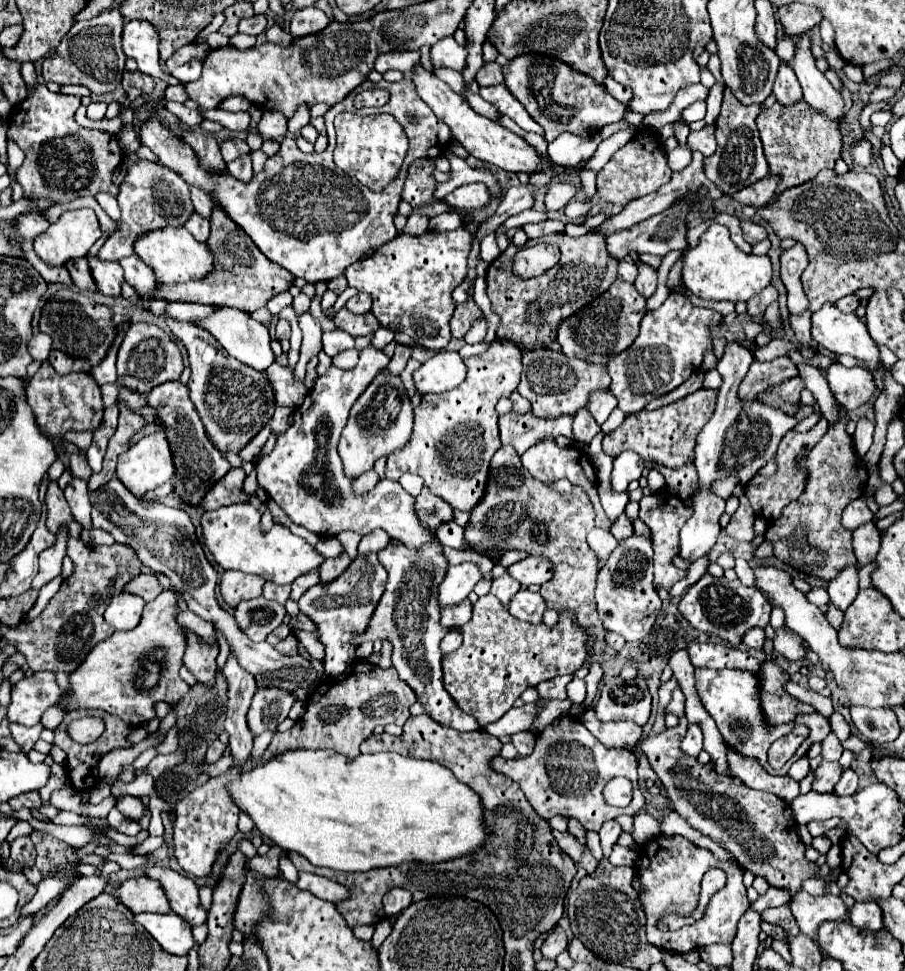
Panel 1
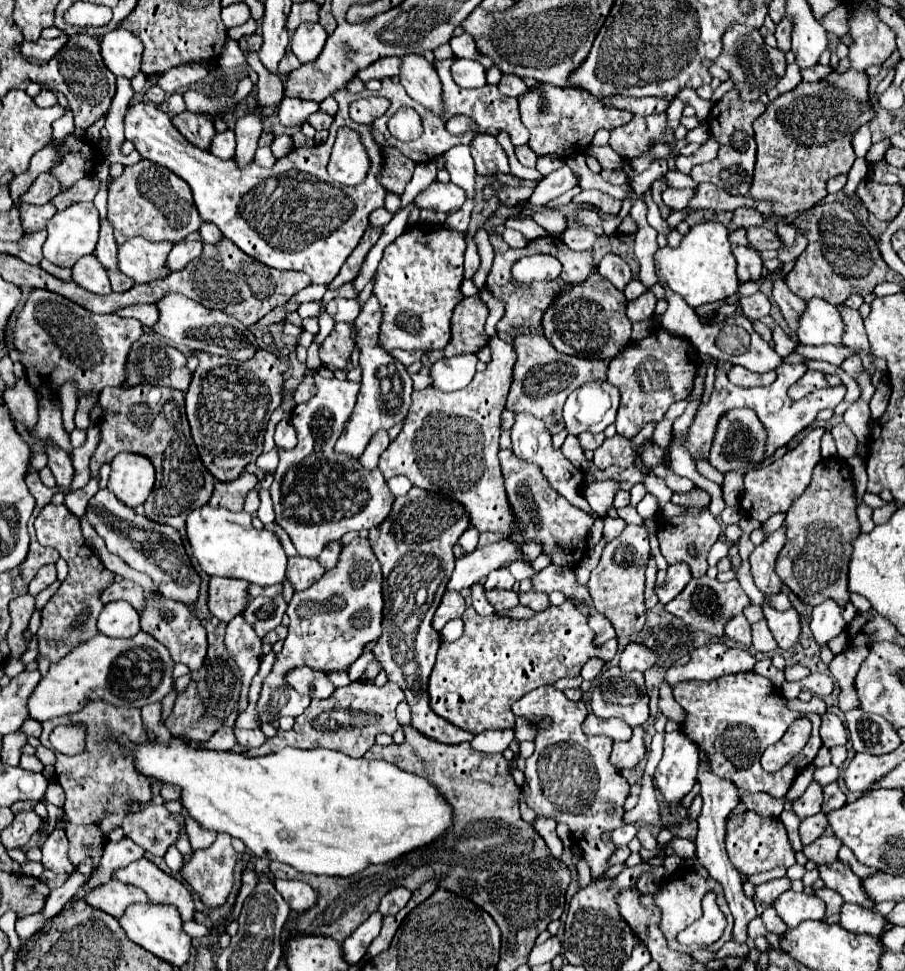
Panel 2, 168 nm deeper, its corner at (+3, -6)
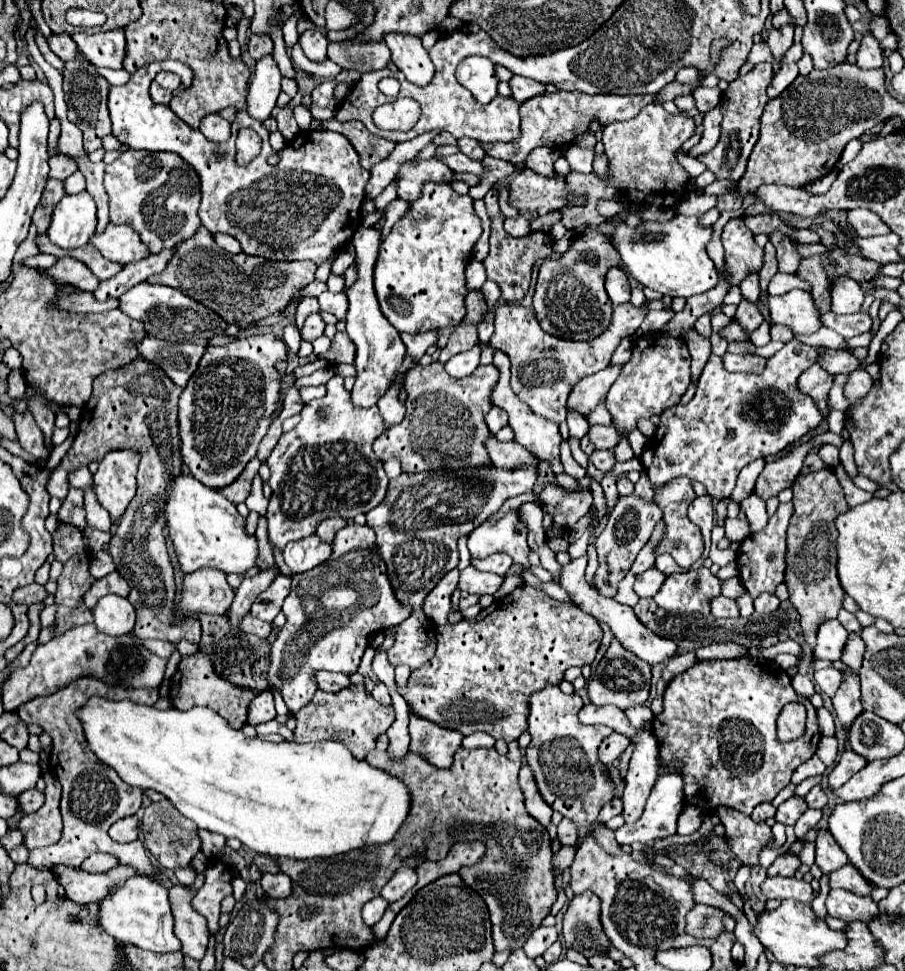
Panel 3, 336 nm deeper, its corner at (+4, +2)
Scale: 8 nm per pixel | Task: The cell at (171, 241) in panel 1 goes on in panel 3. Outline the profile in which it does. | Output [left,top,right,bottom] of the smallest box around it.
[89,223,147,263]

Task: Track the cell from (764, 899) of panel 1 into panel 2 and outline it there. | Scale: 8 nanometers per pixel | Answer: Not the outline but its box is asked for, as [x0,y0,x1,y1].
[754,877,790,907]

